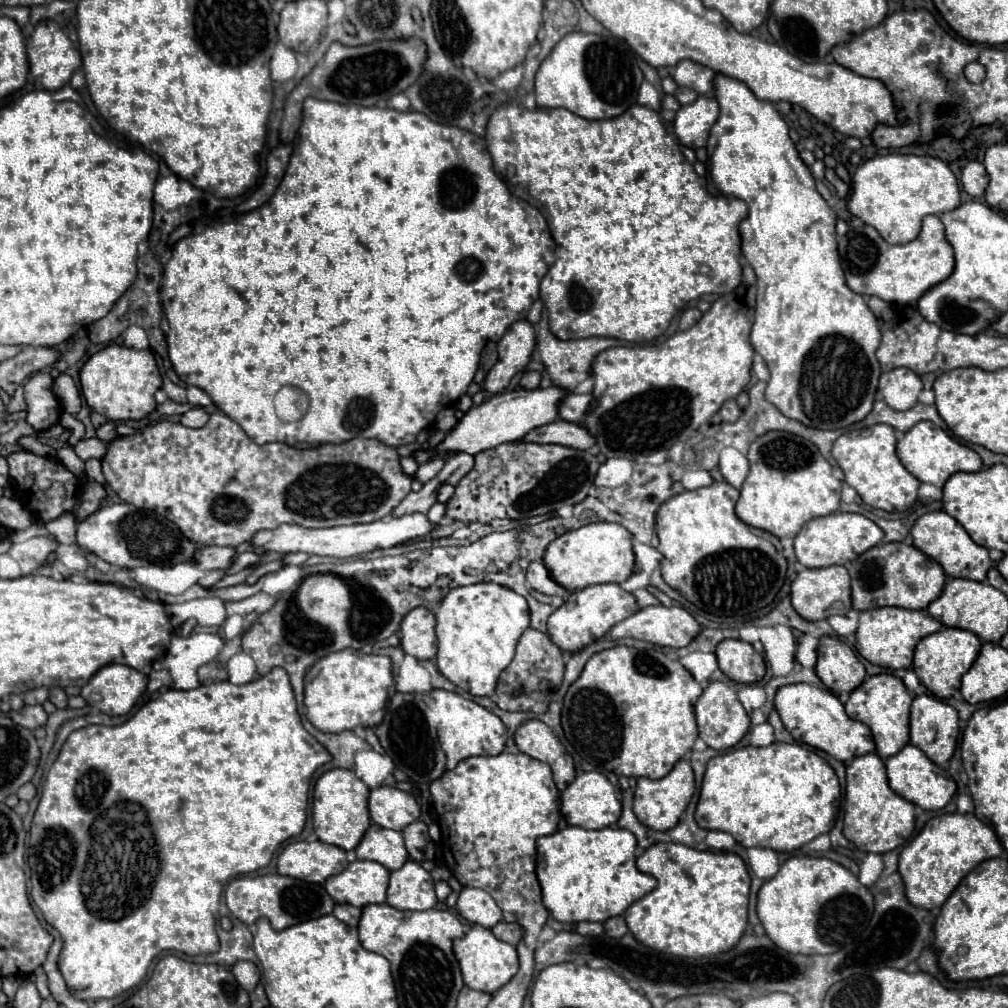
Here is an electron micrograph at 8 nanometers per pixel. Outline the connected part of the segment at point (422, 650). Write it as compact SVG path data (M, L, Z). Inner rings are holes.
M420 606L402 620L402 650L418 660L432 660L436 656L436 616L430 608Z

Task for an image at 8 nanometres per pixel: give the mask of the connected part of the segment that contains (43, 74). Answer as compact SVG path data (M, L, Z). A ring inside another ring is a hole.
M42 20L36 26L34 34L26 42L26 52L30 60L30 72L42 82L46 90L62 88L70 80L70 76L82 66L80 52L74 48L70 38L62 32L62 28L54 20Z

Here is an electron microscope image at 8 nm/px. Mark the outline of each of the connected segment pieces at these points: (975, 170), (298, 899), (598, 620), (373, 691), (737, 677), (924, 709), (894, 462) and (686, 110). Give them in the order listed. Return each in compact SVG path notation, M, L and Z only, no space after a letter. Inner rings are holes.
M968 162L962 170L962 188L974 196L974 198L980 198L988 186L988 174L986 174L986 168L982 166L982 162Z
M258 872L234 878L225 889L226 906L230 912L242 920L244 924L254 924L258 918L268 918L274 930L284 930L288 926L332 914L334 900L328 896L322 884L308 884L296 878L266 874L259 876Z
M594 584L568 596L568 600L548 618L548 634L560 650L574 654L594 642L596 632L610 632L614 624L622 622L636 610L636 598L630 592L622 590L618 584Z
M352 648L332 652L324 658L320 658L306 674L304 680L306 692L304 692L304 704L306 704L306 716L308 720L322 732L344 732L354 730L356 726L362 728L376 728L386 714L386 704L390 700L390 690L394 692L394 674L392 674L392 660L388 656L380 654L364 654Z
M722 640L716 648L720 670L734 682L754 684L766 674L764 658L744 640Z
M928 694L914 698L912 708L910 708L910 742L918 746L930 760L934 760L936 764L948 762L954 754L958 734L960 734L958 712L950 704Z
M874 424L870 428L840 436L832 448L834 460L844 470L846 484L850 484L868 506L886 512L904 512L914 506L920 488L920 480L902 466L896 454L896 442L898 440L894 428L890 428L888 424Z
M700 96L696 102L682 106L674 118L674 132L682 146L704 148L708 132L718 118L718 102L710 96Z

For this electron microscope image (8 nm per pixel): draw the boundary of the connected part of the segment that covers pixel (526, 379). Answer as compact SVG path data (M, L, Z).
M534 370L524 372L524 376L522 376L522 380L520 380L520 386L522 386L522 388L534 390L534 388L538 388L538 384L540 384L540 372L534 372Z

